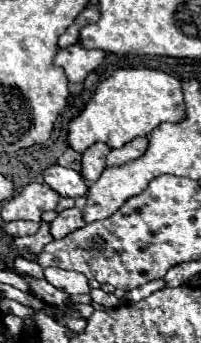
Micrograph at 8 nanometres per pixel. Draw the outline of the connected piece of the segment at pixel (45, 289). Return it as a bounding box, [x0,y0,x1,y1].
[25,278,91,304]

